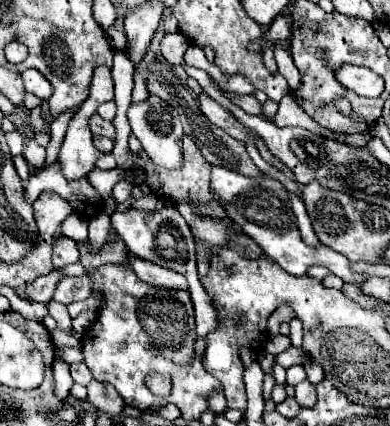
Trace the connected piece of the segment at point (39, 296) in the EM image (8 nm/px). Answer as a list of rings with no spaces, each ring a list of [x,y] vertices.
[[[52,271],[48,275],[42,275],[30,283],[26,283],[26,299],[32,303],[48,303],[54,295],[56,283],[62,279],[64,275],[60,271]]]

